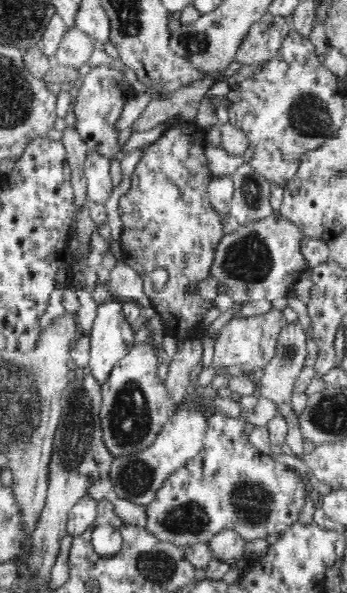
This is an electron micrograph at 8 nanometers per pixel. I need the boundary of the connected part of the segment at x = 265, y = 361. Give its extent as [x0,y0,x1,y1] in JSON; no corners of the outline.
[197,308,288,387]

